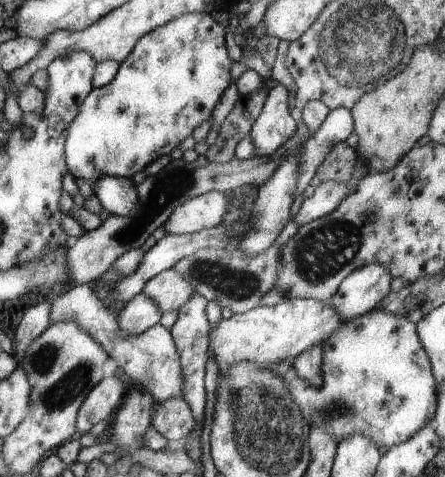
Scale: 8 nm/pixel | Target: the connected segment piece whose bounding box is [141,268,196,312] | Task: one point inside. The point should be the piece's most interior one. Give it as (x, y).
(169, 289)

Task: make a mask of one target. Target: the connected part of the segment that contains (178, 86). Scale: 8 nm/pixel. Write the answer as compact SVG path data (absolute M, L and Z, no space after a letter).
M186 13L173 21L144 34L126 60L119 63L119 69L106 86L95 86L81 102L80 112L69 128L65 142L65 162L69 173L77 178L95 183L104 177L132 179L136 172L169 154L180 146L192 130L210 118L212 110L220 102L224 90L232 82L230 60L226 52L224 26L216 24L206 13Z

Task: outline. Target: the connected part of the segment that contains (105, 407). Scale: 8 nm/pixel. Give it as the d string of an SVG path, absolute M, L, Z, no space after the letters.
M112 375L103 380L88 394L80 406L77 418L77 429L81 435L88 433L92 426L100 420L111 420L117 408L123 403L122 399L127 389L120 378Z

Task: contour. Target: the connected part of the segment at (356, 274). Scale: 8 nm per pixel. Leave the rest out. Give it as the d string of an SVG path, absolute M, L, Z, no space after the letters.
M382 264L366 265L349 274L328 304L337 310L342 321L349 321L377 308L390 292L393 276Z

